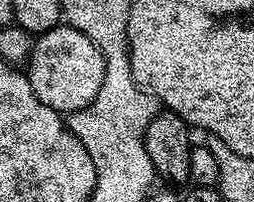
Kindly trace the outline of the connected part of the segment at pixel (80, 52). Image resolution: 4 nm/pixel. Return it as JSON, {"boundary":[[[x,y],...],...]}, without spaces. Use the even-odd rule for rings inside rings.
{"boundary":[[[61,24],[33,41],[32,52],[26,63],[26,73],[34,96],[50,108],[59,110],[61,115],[73,114],[86,108],[98,96],[102,80],[106,76],[106,60],[102,52],[82,31],[73,26]]]}

